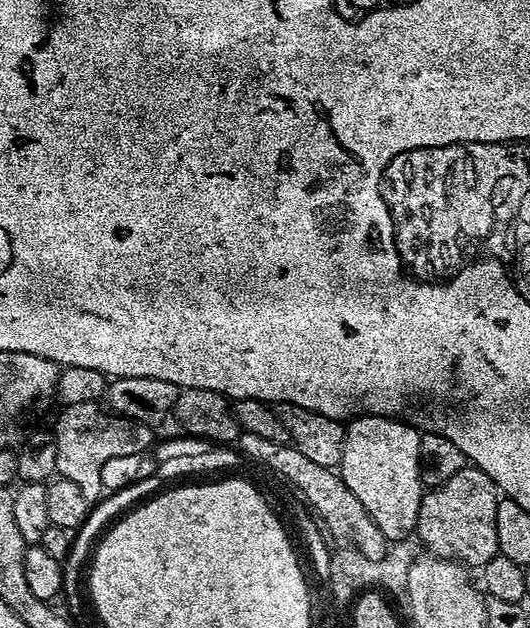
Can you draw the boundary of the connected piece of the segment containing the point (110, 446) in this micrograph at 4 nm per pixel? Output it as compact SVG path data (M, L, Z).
M99 402L72 403L61 410L58 422L52 426L56 443L57 476L68 479L80 487L84 499L91 503L99 500L98 488L102 485L102 468L109 461L118 461L121 457L134 457L155 444L155 430L127 417L120 417Z

